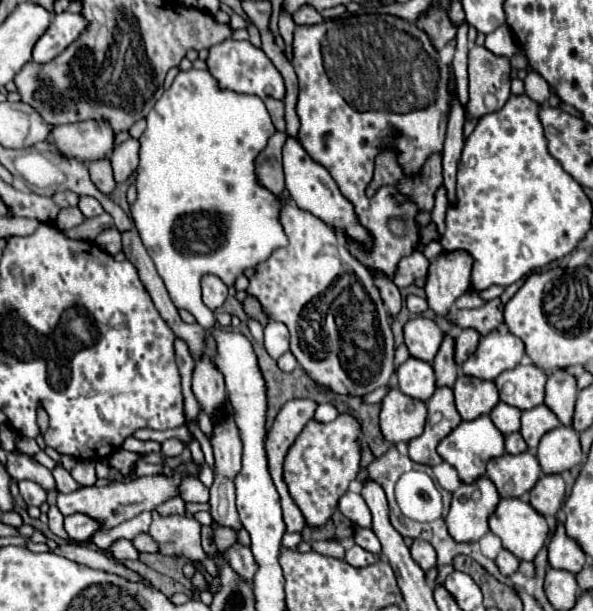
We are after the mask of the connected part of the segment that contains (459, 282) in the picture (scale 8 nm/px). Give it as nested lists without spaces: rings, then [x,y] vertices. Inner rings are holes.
[[[465,249],[443,251],[427,271],[425,293],[427,303],[437,315],[445,315],[451,305],[471,287],[473,257]]]

